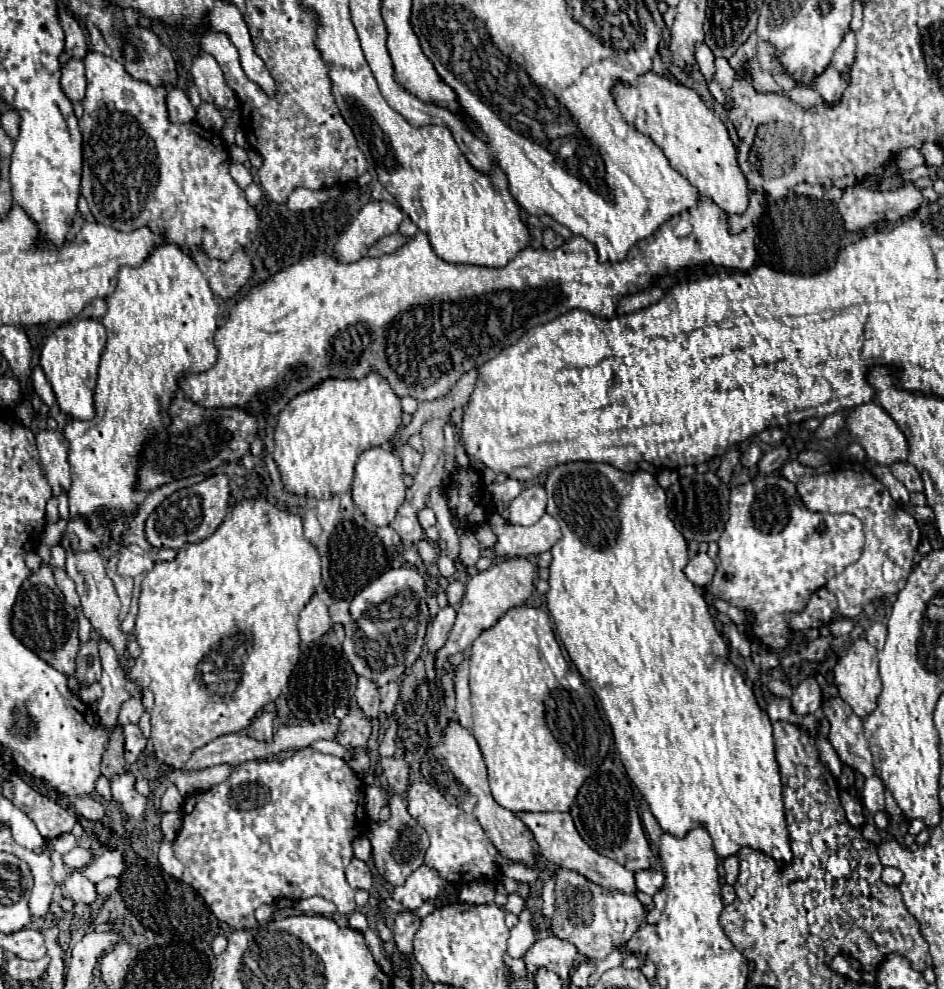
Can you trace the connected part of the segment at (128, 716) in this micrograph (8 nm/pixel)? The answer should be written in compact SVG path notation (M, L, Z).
M130 698L130 700L126 700L126 702L122 704L122 708L120 708L120 716L118 716L118 722L120 722L122 726L126 726L126 724L138 724L142 712L144 712L142 702L140 702L138 698Z

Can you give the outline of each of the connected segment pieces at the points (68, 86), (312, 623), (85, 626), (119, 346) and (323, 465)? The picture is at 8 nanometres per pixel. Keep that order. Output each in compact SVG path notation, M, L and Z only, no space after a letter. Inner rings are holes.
M70 60L62 68L62 90L66 92L66 96L72 102L84 98L86 74L84 74L84 62L82 60Z
M314 596L300 612L300 620L298 620L300 640L304 644L310 644L320 636L324 636L330 628L332 628L332 620L328 616L328 606L318 596Z
M78 608L78 635L79 640L84 644L84 642L88 642L92 636L92 626L90 626L90 622L84 618L84 614L82 614L82 610Z
M162 244L154 248L140 268L122 266L118 272L118 286L106 298L106 304L108 312L102 318L102 324L108 332L108 344L102 352L98 384L94 390L96 416L88 422L70 420L64 426L64 436L68 440L68 462L72 470L72 488L68 490L70 522L60 540L60 546L70 552L100 550L110 538L114 538L110 520L114 518L122 524L128 524L128 520L134 516L138 508L134 494L138 492L138 466L144 444L160 428L170 426L172 418L168 408L180 388L180 380L184 376L212 368L218 354L214 348L218 304L208 288L206 276L200 272L194 260L174 244Z
M370 372L362 380L354 378L326 378L318 382L312 390L294 396L286 408L278 414L278 424L274 432L274 462L282 474L284 486L292 494L306 494L316 498L330 498L332 494L344 494L350 490L354 478L354 464L358 456L372 448L390 442L402 426L402 406L400 398L390 388L388 380L378 372Z

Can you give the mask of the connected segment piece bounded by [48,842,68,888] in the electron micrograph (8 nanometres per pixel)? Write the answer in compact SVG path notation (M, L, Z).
M48 842L48 850L53 862L52 878L54 878L54 881L56 882L56 888L57 886L60 886L61 888L64 880L68 877L66 866L62 860L62 856L54 849L50 848L50 842Z

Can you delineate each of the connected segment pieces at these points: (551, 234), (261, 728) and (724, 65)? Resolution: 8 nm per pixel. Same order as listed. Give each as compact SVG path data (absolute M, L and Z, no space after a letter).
M546 228L546 230L544 230L544 248L546 248L546 250L558 248L558 246L562 246L562 244L564 244L564 240L562 240L560 234L556 234L552 228Z
M268 712L258 714L252 720L252 724L248 726L248 736L256 738L256 740L270 740L272 732L274 732L274 728L272 728L272 714L268 714Z
M718 58L716 60L716 76L714 82L710 84L710 90L714 94L714 98L720 102L720 96L724 96L724 106L730 108L732 106L732 98L730 98L730 90L732 90L732 82L736 80L736 72L730 68L726 58Z

